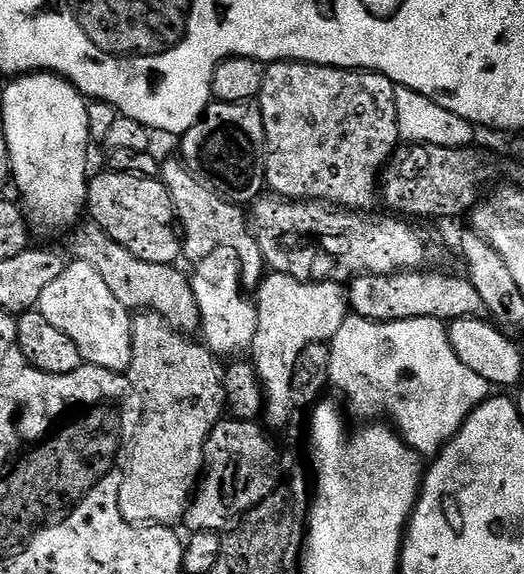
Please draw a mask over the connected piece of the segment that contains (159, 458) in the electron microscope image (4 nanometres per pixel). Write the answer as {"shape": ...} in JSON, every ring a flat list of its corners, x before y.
{"shape":[[137,312,131,321,133,351,127,377,139,399,139,421,128,443,123,473,117,484,119,508,125,520,135,526,176,527,189,509,195,479,202,471,207,436,213,431,213,425,223,418,223,370,217,367,218,359,208,346,171,328,158,314]]}

